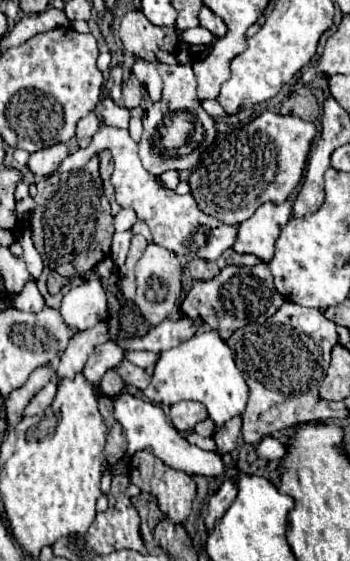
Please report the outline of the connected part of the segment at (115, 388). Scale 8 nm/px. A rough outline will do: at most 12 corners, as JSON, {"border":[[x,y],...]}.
{"border":[[107,370],[99,382],[105,396],[121,394],[121,376],[115,370]]}

